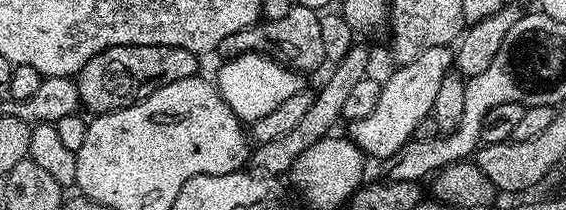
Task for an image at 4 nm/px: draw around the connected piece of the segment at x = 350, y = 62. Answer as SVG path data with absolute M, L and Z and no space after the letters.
M356 41L348 49L348 53L344 53L342 60L333 64L332 70L334 72L327 77L326 84L320 89L317 88L312 106L309 107L308 113L304 113L304 121L300 121L300 125L296 125L296 129L284 133L284 137L276 137L276 141L259 143L253 148L248 163L255 172L275 177L285 176L306 149L311 148L312 145L335 130L333 127L340 123L346 98L350 96L356 81L364 81L371 74L369 49L362 44L362 41Z

